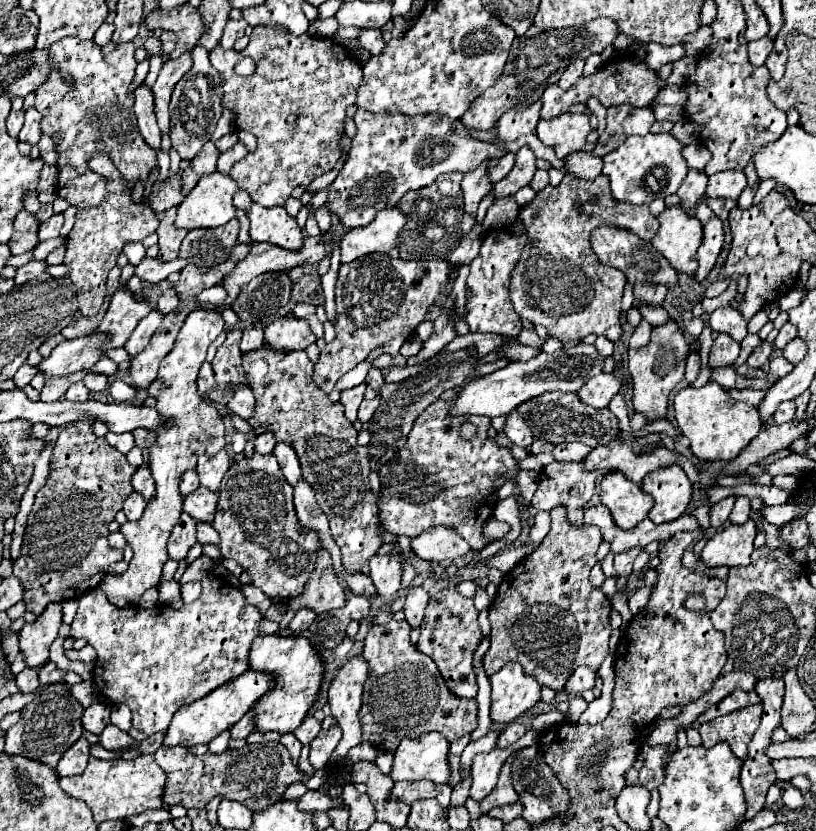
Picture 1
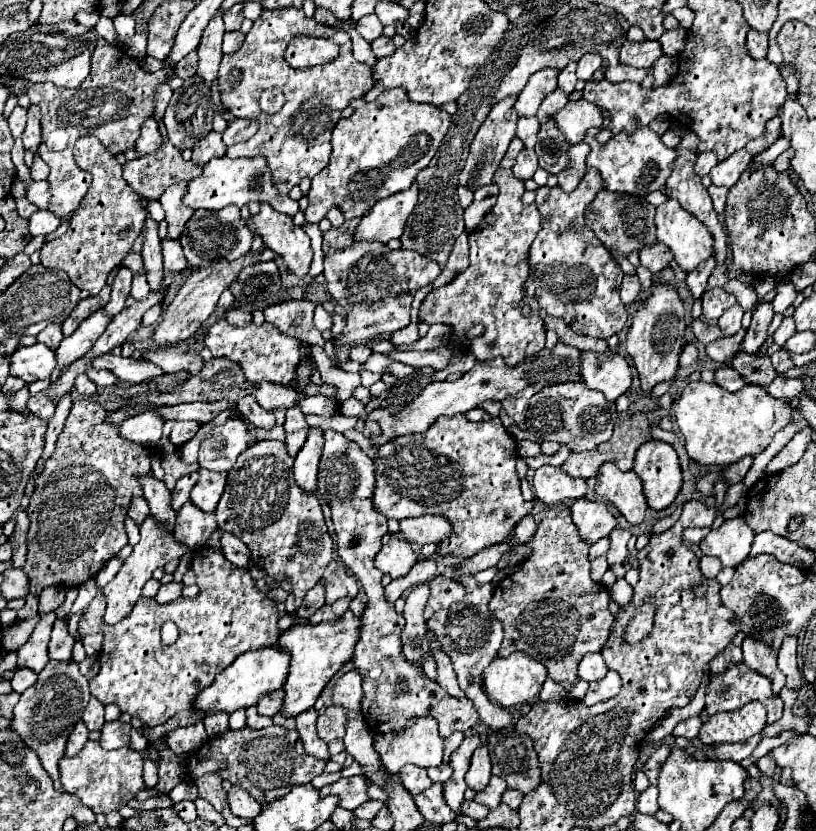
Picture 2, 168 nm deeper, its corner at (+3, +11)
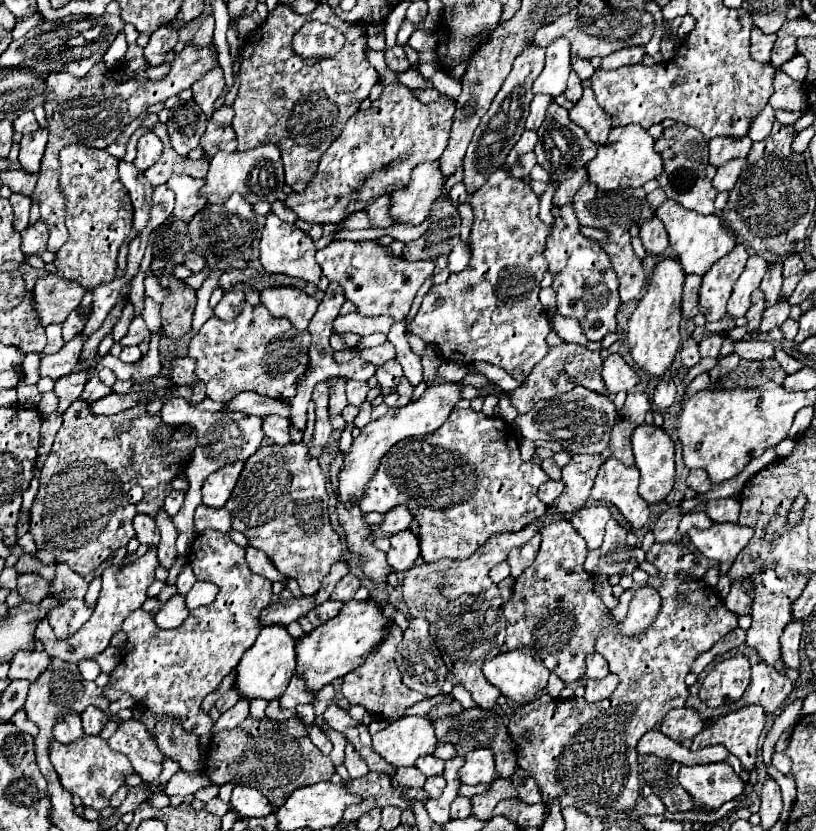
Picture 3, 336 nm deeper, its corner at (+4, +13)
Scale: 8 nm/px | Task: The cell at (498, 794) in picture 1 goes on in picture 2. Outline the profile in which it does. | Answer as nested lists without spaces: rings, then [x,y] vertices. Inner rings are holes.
[[[493,776],[491,782],[489,782],[489,786],[487,786],[485,790],[477,792],[475,802],[483,804],[483,806],[489,808],[489,810],[495,810],[495,808],[501,804],[501,796],[503,796],[505,790],[507,790],[507,784],[505,784],[499,776]]]

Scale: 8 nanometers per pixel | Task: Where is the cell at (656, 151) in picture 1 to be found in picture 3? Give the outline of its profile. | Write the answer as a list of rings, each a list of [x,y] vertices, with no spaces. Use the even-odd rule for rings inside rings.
[[[628,124],[624,128],[612,128],[608,142],[604,146],[596,146],[598,154],[592,162],[586,164],[590,182],[598,186],[598,190],[618,190],[618,188],[638,188],[644,186],[648,180],[658,178],[664,170],[664,162],[660,152],[654,148],[654,138],[640,126]]]

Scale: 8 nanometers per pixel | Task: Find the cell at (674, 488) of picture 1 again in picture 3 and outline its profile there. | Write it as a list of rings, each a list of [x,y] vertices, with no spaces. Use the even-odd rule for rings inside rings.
[[[642,424],[634,430],[632,434],[632,450],[634,450],[634,458],[636,458],[636,468],[640,470],[640,496],[648,502],[662,502],[676,480],[676,472],[674,472],[674,442],[672,438],[664,432],[664,428],[652,426],[652,424]]]

